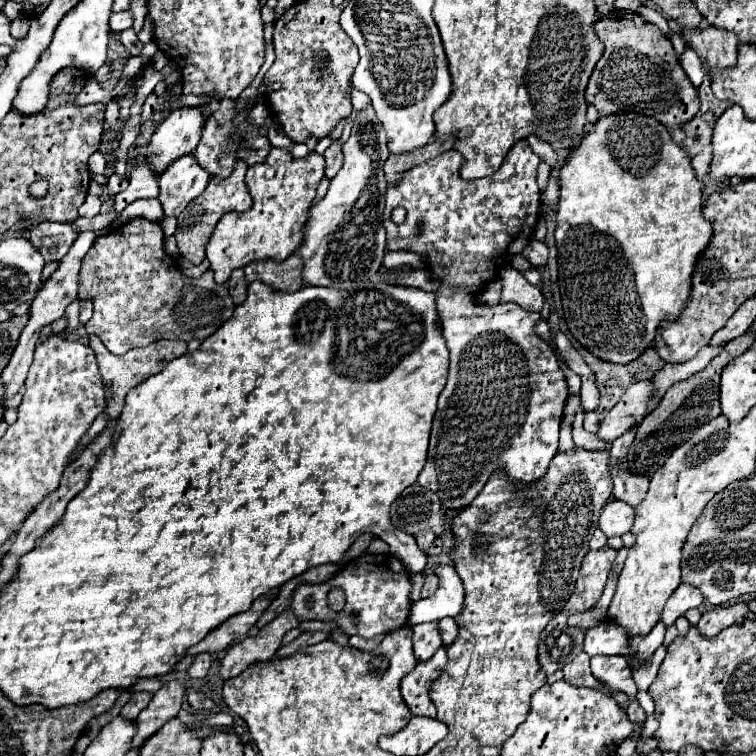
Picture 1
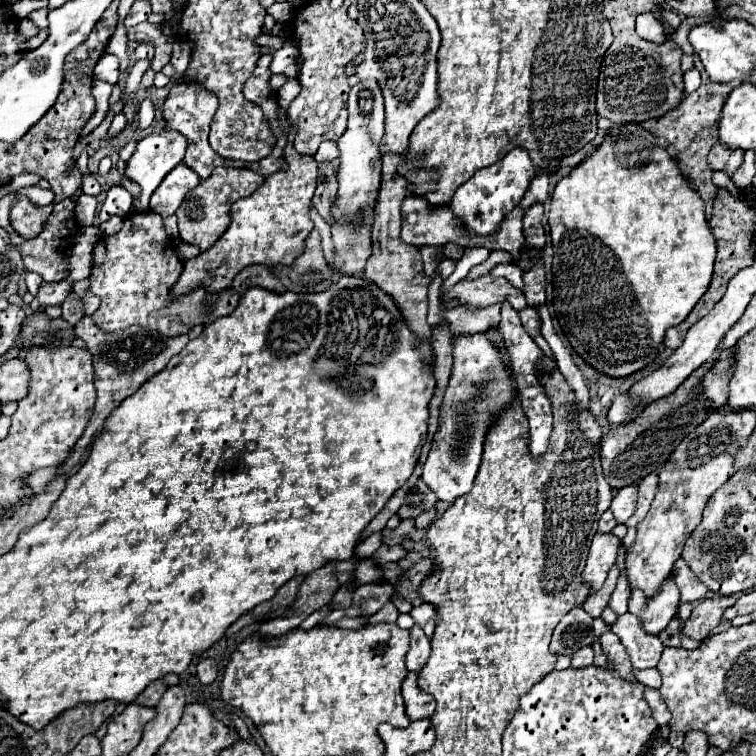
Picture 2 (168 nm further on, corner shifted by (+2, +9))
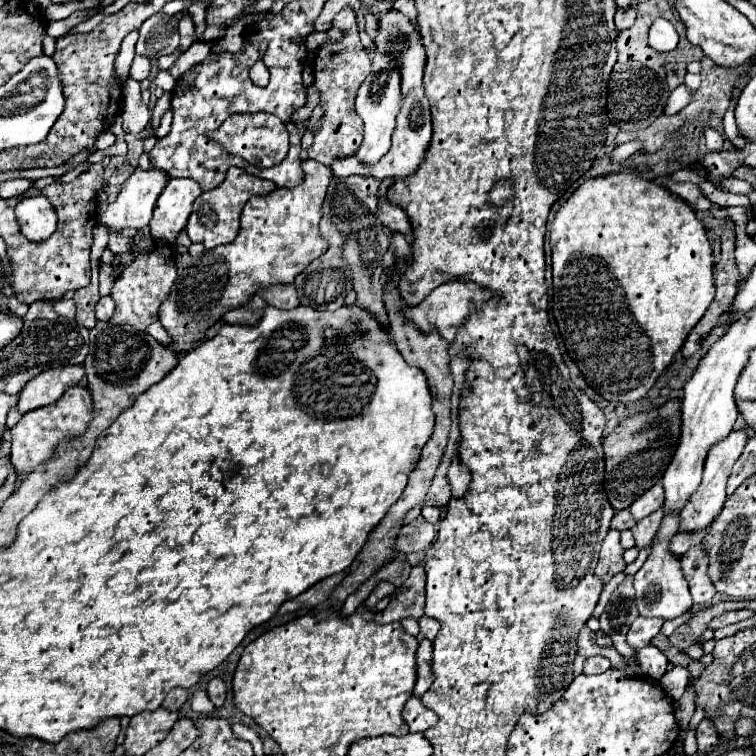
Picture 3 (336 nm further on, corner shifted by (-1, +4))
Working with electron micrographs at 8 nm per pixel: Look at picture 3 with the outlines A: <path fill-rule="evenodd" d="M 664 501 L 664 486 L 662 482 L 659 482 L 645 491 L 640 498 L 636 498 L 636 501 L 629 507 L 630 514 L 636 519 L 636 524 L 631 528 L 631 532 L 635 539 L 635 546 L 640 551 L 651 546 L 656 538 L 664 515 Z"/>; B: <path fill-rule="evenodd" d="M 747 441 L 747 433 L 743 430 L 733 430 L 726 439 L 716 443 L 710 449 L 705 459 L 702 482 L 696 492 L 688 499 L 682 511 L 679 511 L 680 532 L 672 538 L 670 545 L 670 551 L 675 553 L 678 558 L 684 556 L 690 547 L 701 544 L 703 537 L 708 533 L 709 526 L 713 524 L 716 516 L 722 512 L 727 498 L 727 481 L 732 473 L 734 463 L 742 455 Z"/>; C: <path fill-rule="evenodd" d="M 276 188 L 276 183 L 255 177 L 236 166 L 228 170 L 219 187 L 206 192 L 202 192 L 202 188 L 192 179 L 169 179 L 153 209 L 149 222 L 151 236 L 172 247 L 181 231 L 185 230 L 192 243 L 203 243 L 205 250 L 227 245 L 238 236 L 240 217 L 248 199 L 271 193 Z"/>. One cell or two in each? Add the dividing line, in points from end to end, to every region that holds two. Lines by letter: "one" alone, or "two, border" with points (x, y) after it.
A: two, border (662, 508), (657, 508), (636, 522)
B: two, border (708, 526), (703, 526), (689, 532), (680, 532)
C: two, border (203, 192), (193, 201), (191, 212), (184, 227), (185, 229)

